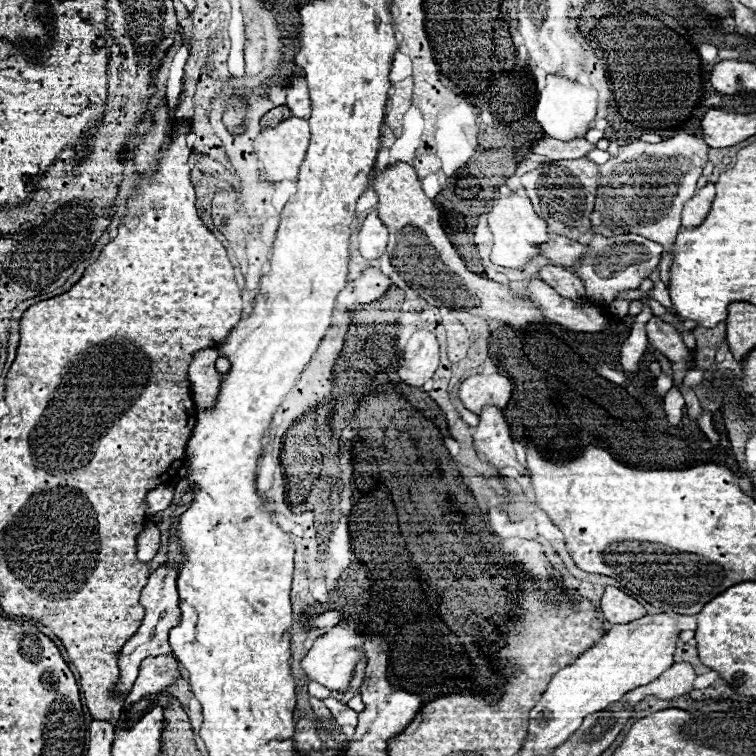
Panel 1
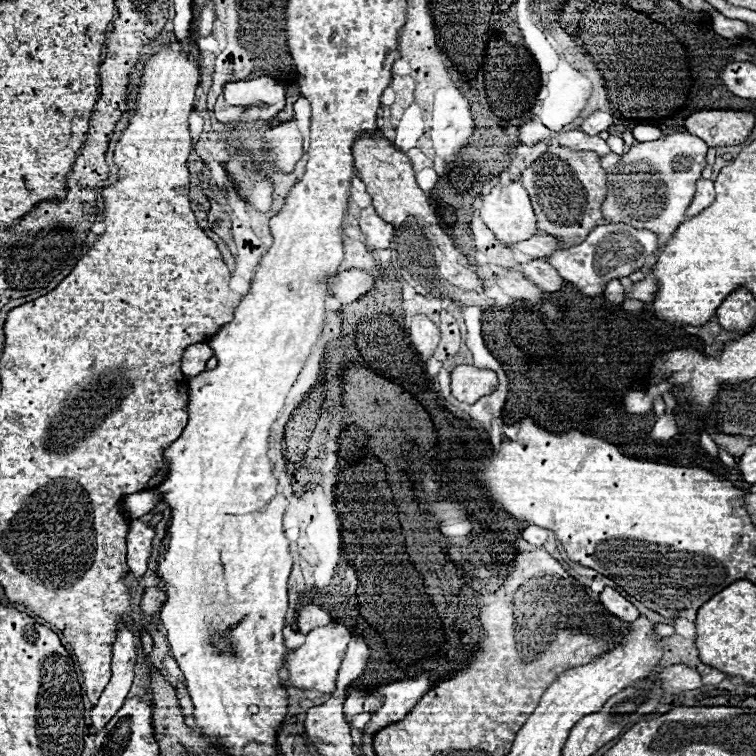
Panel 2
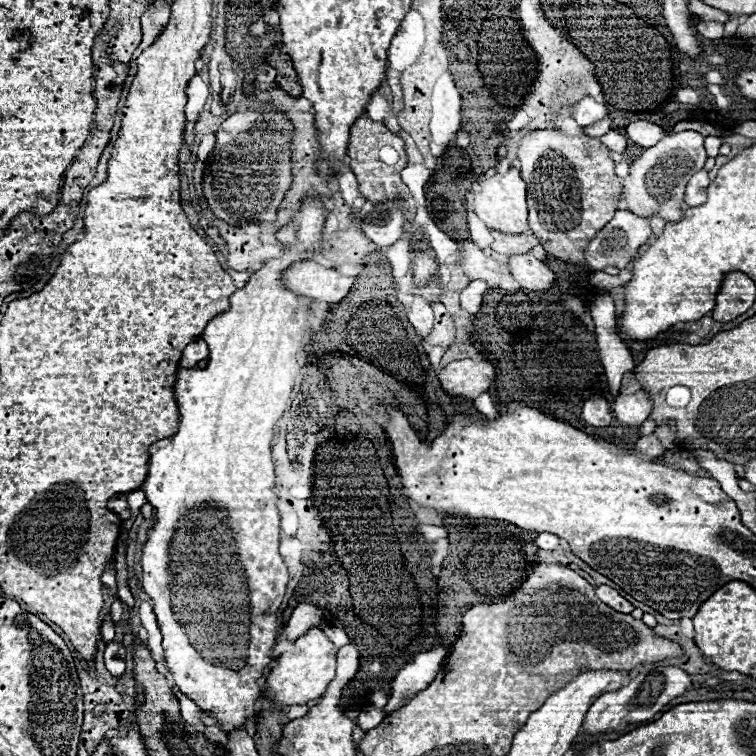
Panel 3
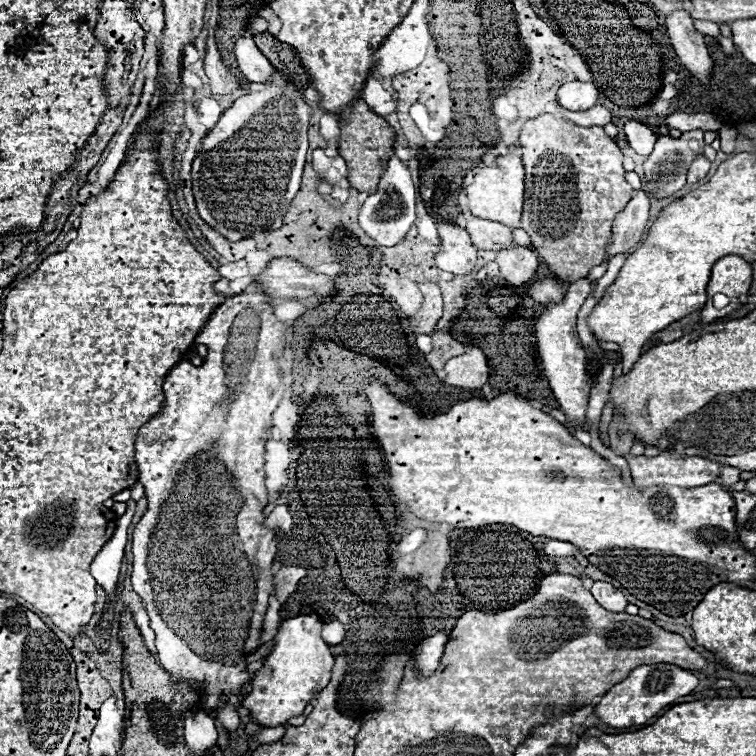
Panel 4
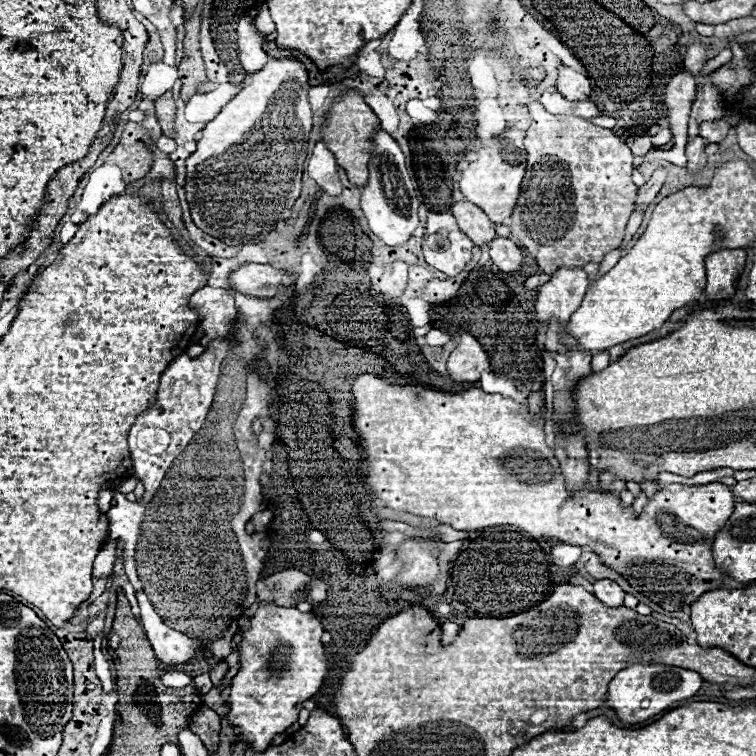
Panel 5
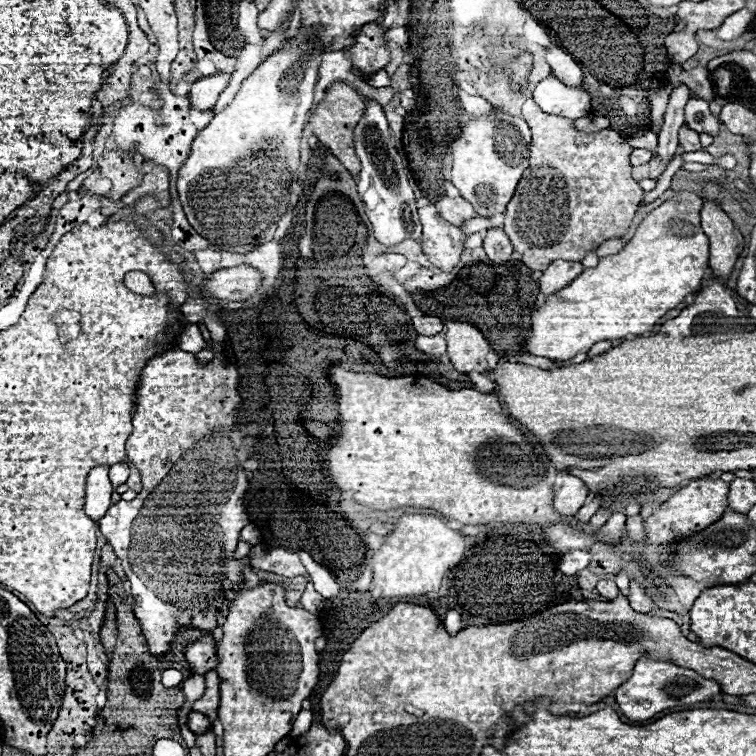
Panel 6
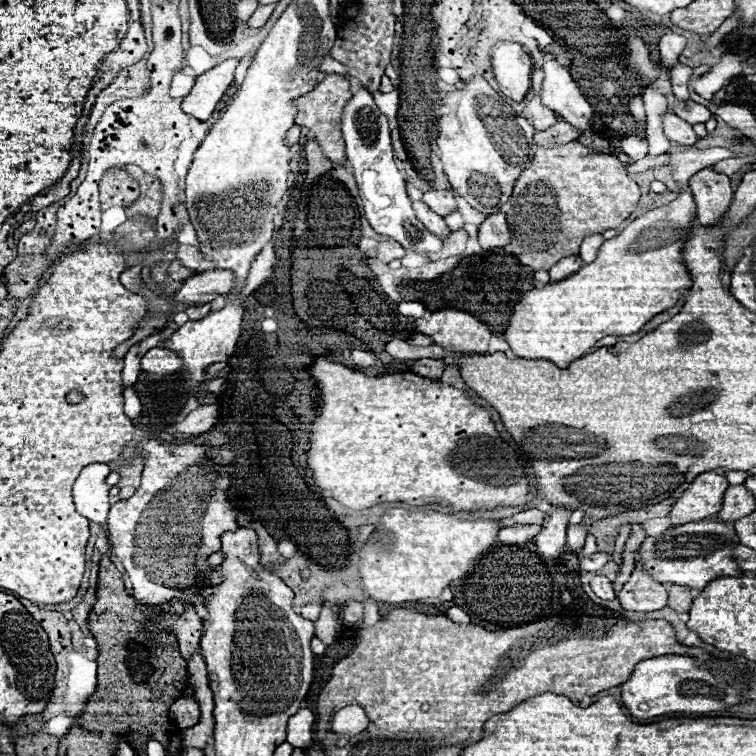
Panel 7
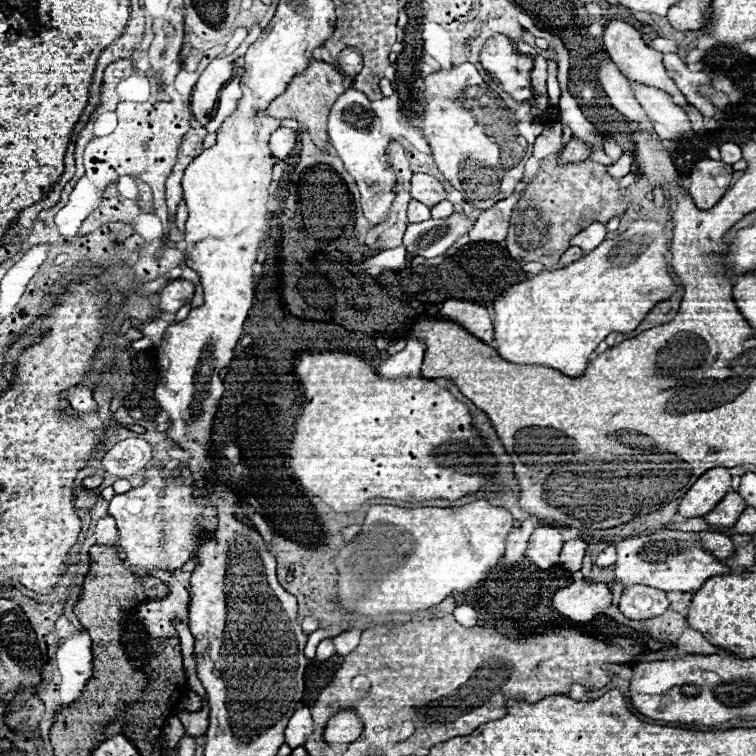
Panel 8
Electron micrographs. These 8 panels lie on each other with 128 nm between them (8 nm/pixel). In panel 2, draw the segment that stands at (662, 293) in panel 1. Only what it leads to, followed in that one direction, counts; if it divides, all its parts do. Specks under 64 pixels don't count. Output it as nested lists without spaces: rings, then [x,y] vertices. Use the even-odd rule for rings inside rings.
[[[674,132],[654,142],[632,146],[616,168],[608,170],[608,196],[602,204],[604,220],[626,222],[636,228],[652,230],[666,244],[682,224],[686,208],[694,196],[694,182],[706,166],[706,142],[688,132]],[[646,275],[642,282],[632,284],[630,292],[624,292],[626,298],[630,300],[642,300],[642,302],[652,302],[652,292],[656,290],[656,279],[654,275]]]

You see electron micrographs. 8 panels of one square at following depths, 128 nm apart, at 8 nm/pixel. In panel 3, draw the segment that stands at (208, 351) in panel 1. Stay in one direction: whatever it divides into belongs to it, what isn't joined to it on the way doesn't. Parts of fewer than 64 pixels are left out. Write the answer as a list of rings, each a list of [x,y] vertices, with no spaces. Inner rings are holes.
[[[198,338],[196,342],[186,346],[186,350],[182,354],[182,360],[180,360],[180,366],[182,368],[196,368],[196,364],[204,358],[208,358],[208,346],[202,338]]]

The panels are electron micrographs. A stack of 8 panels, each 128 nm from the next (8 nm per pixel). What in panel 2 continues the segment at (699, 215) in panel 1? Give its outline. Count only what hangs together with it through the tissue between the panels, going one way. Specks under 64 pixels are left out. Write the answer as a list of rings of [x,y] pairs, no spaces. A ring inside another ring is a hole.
[[[700,178],[696,182],[696,194],[692,198],[692,204],[688,208],[688,216],[694,216],[698,212],[702,212],[704,208],[708,208],[714,200],[714,186],[712,186],[712,180],[706,180],[706,178]]]

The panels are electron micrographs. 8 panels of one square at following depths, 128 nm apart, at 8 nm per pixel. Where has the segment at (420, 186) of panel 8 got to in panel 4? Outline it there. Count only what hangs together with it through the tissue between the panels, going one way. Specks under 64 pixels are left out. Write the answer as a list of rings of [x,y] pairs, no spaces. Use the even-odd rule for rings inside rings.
[[[464,214],[464,226],[472,236],[474,246],[480,250],[500,250],[514,246],[510,228],[504,224],[482,220],[472,214]]]

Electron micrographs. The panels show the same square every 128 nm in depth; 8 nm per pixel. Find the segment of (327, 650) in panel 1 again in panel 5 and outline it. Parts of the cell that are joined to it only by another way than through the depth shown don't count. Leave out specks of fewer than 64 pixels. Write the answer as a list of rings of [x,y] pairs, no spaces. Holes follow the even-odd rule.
[[[260,602],[254,616],[250,618],[248,630],[244,628],[240,630],[240,642],[234,648],[236,652],[240,648],[238,652],[240,670],[230,682],[226,720],[234,728],[240,728],[238,736],[254,752],[264,752],[266,748],[270,748],[272,738],[276,734],[282,734],[294,722],[298,722],[298,712],[302,710],[302,704],[308,698],[312,698],[312,694],[316,694],[318,688],[322,686],[322,680],[326,676],[326,666],[328,666],[324,656],[324,646],[320,642],[322,634],[324,634],[324,628],[314,614],[300,612],[296,608],[276,606],[274,602]]]

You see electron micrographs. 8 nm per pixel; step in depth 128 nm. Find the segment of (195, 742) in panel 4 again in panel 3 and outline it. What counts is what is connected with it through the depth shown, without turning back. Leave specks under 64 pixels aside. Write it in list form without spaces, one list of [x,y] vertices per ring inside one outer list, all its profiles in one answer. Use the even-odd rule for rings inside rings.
[[[172,686],[172,690],[178,694],[178,698],[180,698],[180,712],[182,712],[182,718],[190,724],[190,726],[194,726],[198,732],[204,732],[204,728],[206,728],[206,724],[202,722],[202,716],[204,716],[204,712],[192,702],[192,700],[188,700],[176,686]]]

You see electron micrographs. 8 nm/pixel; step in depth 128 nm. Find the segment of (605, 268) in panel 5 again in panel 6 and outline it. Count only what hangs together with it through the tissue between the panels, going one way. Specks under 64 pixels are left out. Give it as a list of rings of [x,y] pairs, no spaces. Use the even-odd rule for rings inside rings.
[[[610,239],[602,243],[596,253],[599,258],[607,256],[607,254],[617,254],[624,246],[621,239]]]

